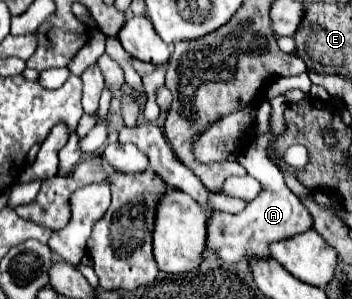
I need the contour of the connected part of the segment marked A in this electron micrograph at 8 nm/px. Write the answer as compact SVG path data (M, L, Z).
M275 96L269 100L271 104L271 116L269 116L269 132L257 136L255 144L247 148L237 160L247 168L250 176L259 180L261 192L259 196L241 212L241 214L225 214L225 212L213 212L207 220L207 252L217 254L227 264L237 264L239 260L249 260L251 256L257 256L257 260L269 260L269 244L287 240L291 236L297 236L305 230L313 228L313 216L303 206L303 202L285 186L283 174L279 168L267 158L265 146L279 138L287 126L283 112L285 112L285 96Z

